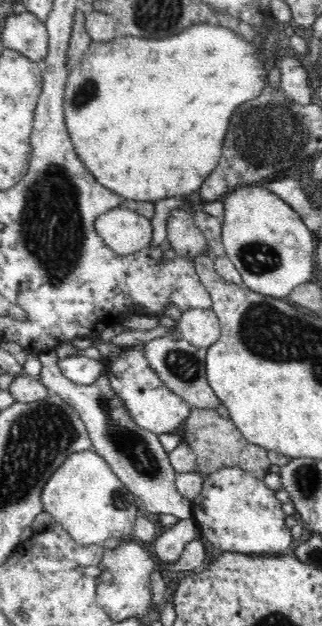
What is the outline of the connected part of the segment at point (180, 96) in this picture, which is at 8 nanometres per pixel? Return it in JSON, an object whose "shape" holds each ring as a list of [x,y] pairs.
{"shape":[[[192,25],[172,37],[162,39],[137,38],[128,34],[118,34],[107,42],[92,41],[78,64],[68,71],[68,79],[66,79],[63,107],[66,126],[72,144],[74,144],[74,150],[87,171],[92,173],[98,183],[108,188],[109,191],[121,195],[124,199],[155,202],[159,199],[176,197],[176,195],[185,196],[192,191],[198,191],[200,185],[204,183],[204,179],[215,171],[223,156],[223,146],[229,142],[229,127],[234,117],[232,113],[237,113],[238,109],[251,100],[256,100],[263,93],[264,81],[269,73],[268,68],[273,65],[274,60],[274,53],[270,45],[267,46],[267,49],[256,52],[254,44],[248,38],[244,38],[226,27],[216,27],[216,25]]]}

